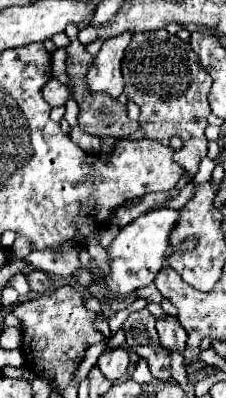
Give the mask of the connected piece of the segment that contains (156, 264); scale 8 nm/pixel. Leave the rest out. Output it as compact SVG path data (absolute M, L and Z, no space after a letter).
M157 208L121 228L117 238L107 248L111 258L111 274L105 280L109 296L127 296L137 288L151 284L157 278L159 270L165 266L165 252L169 250L169 234L173 232L173 226L177 226L179 214L181 210L175 208Z

